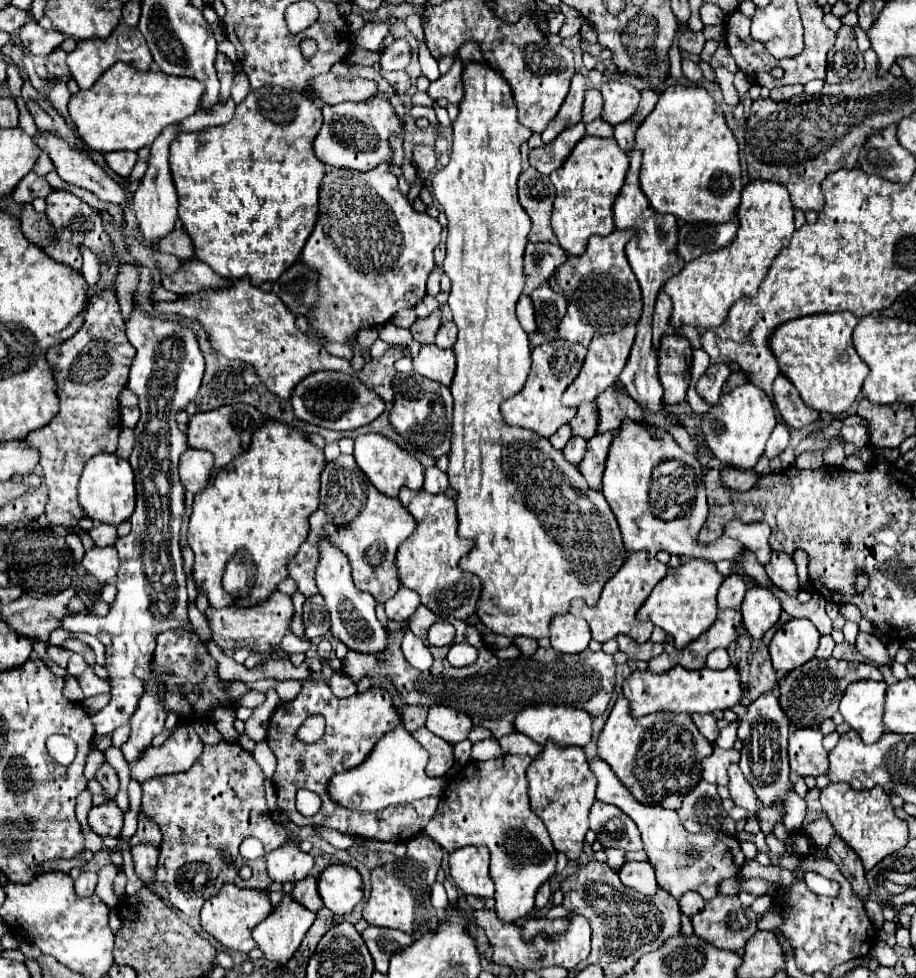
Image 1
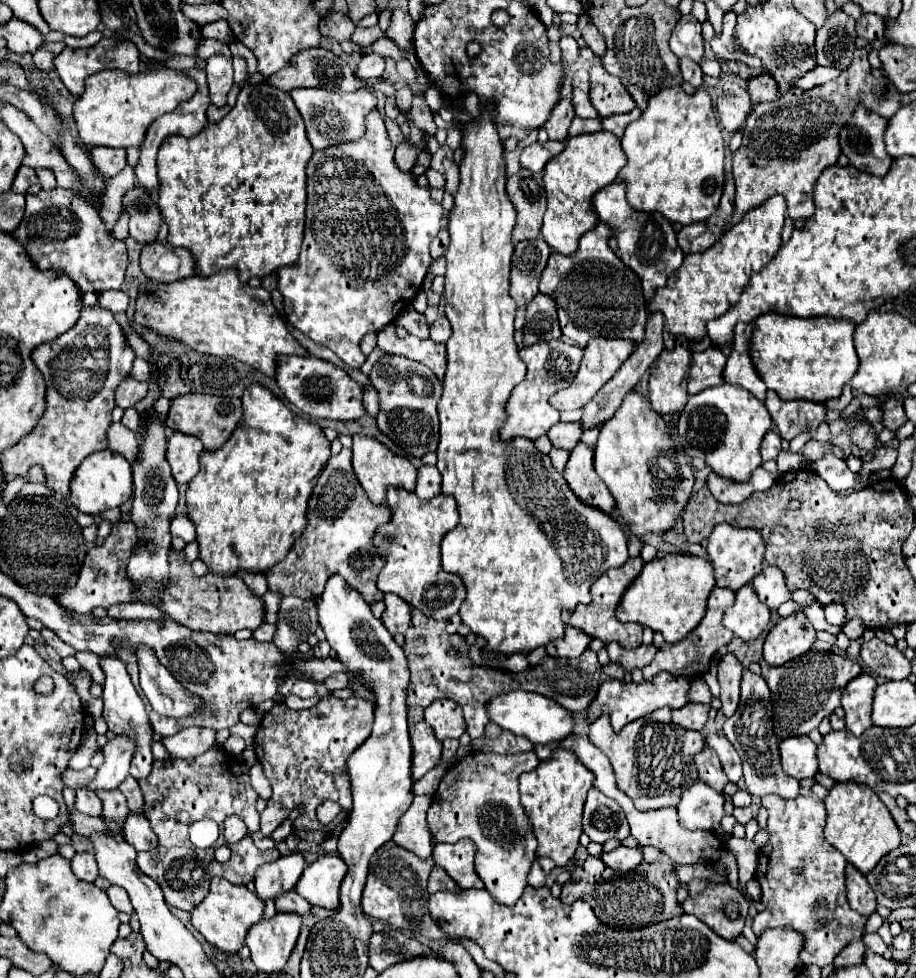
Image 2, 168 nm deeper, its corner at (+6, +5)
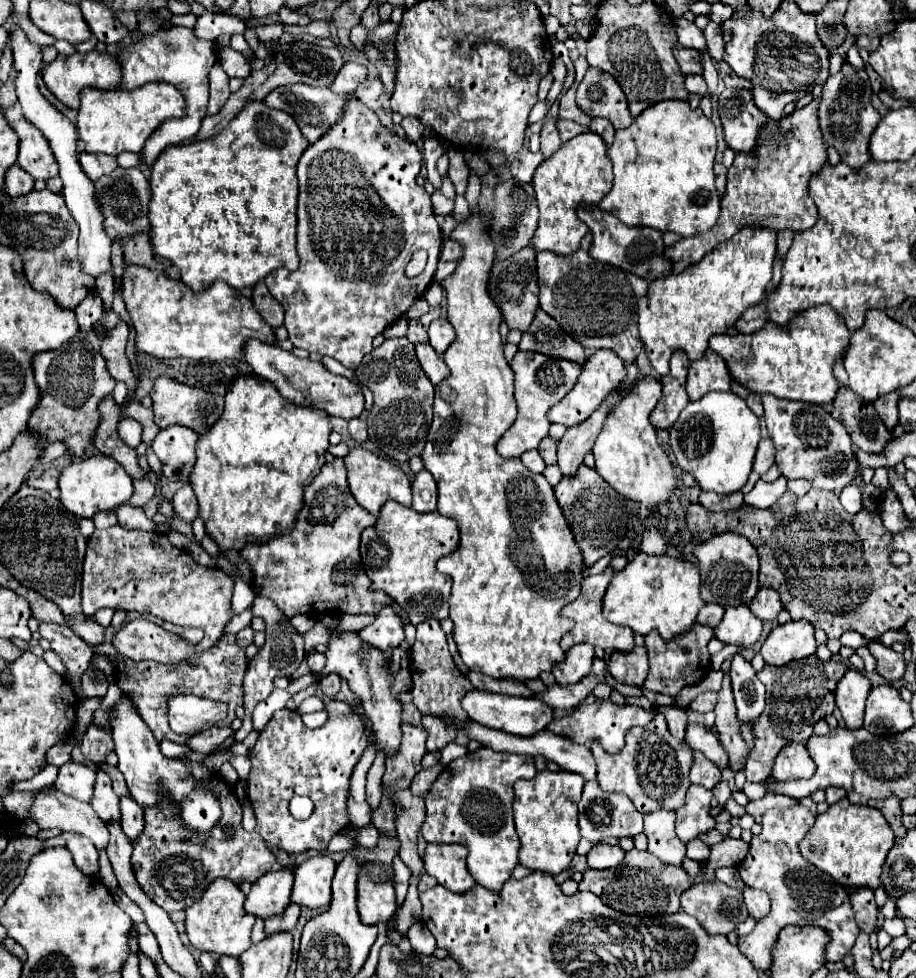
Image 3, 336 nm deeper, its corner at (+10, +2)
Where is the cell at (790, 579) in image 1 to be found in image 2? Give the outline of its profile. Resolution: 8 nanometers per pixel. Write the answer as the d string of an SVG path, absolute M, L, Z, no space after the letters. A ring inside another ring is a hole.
M766 565L760 575L752 581L752 587L758 595L758 599L770 609L776 611L784 601L790 601L790 591L784 583L784 575L780 569Z

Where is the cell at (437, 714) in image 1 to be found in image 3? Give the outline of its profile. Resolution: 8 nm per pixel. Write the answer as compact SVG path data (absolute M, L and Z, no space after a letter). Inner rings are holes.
M422 716L422 726L428 732L428 742L426 748L432 750L442 750L446 744L450 744L456 736L456 726L444 726L440 722L440 716Z

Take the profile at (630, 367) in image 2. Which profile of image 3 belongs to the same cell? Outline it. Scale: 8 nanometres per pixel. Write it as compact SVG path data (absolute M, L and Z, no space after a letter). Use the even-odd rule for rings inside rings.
M614 390L598 406L598 410L594 410L594 414L590 414L590 418L580 422L580 426L572 426L566 430L566 434L562 436L562 440L558 444L558 466L564 476L576 474L584 456L592 450L600 430L604 428L606 416L612 412L612 408L616 406L618 400L620 400L620 394Z

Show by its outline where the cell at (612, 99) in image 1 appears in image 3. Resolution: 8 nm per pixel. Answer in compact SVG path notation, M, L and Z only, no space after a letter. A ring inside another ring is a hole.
M592 66L588 68L584 80L578 84L576 102L588 116L608 118L614 124L614 128L626 128L632 122L624 92L616 84L616 80L610 78L610 74L604 74L602 70L596 70ZM596 86L602 86L604 96L592 100L590 94Z

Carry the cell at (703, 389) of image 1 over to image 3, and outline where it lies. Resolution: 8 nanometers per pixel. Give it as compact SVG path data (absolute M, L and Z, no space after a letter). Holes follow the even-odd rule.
M708 348L700 360L690 364L686 392L690 400L698 400L710 390L730 390L730 374L724 358Z

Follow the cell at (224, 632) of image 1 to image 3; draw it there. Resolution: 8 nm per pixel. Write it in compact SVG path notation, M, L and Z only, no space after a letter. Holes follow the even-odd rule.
M116 524L116 526L112 526L112 528L106 528L106 530L94 530L94 534L88 538L88 550L86 550L86 560L84 560L84 574L82 574L82 612L84 612L86 616L94 616L94 612L96 612L96 610L100 610L100 608L114 608L114 610L126 610L126 612L134 610L134 612L140 612L140 614L152 614L152 616L156 616L156 618L160 618L160 620L166 620L166 622L172 622L172 624L202 628L202 630L204 630L204 638L202 638L202 640L200 640L197 645L194 645L196 646L196 654L192 654L193 656L200 655L208 650L208 648L212 648L212 646L214 646L214 644L220 640L220 636L224 634L224 630L226 630L226 624L228 624L228 622L232 620L232 616L234 616L234 612L232 612L232 604L230 604L230 598L232 598L232 580L230 580L230 578L228 578L228 576L226 576L226 574L224 574L220 568L214 568L214 570L212 570L212 568L208 568L208 566L202 566L202 564L198 564L198 562L196 562L196 560L194 560L194 558L192 558L192 556L190 556L186 550L172 546L172 544L170 544L170 540L166 538L166 534L160 534L160 532L150 532L150 534L148 534L148 532L138 532L138 530L126 530L126 528L122 528L122 526L118 526L118 524Z

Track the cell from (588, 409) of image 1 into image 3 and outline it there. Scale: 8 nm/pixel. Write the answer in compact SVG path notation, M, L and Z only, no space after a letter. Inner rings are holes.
M546 436L546 438L540 442L538 452L540 452L540 456L544 458L546 466L556 464L556 446L558 446L558 442L556 442L554 438L550 438L550 436Z

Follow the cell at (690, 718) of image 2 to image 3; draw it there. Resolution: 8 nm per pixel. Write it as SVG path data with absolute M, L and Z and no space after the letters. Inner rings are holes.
M670 704L670 706L662 706L664 710L664 716L668 718L668 730L678 738L678 740L684 740L684 732L686 732L686 726L688 726L688 710L686 708L680 708L676 704Z

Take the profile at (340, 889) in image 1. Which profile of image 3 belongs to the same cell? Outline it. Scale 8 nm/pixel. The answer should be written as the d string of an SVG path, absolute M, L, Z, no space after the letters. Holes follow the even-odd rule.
M328 854L308 858L298 864L294 868L292 902L306 908L328 908L334 870L336 862Z

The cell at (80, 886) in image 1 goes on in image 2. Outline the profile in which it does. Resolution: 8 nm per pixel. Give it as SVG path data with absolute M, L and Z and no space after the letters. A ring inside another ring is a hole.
M76 853L72 857L72 871L78 879L92 883L98 877L98 865L92 853Z

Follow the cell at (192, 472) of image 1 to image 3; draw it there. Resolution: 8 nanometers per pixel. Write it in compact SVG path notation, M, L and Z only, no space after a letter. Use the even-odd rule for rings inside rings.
M168 426L158 432L152 442L152 450L162 462L162 472L168 480L174 482L188 482L190 470L196 462L196 440L198 434L184 426Z

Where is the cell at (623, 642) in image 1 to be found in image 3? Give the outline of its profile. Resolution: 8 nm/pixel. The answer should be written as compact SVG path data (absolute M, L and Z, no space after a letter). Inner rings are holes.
M636 646L632 652L612 652L608 670L614 680L630 686L642 686L648 674L648 650L644 646Z

